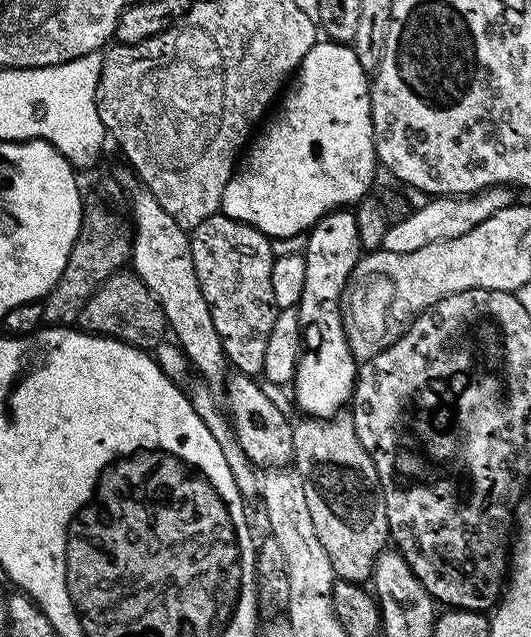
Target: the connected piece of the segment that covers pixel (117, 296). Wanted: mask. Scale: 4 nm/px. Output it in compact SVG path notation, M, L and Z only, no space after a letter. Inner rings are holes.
M122 269L111 278L105 279L103 285L83 305L79 320L80 330L92 331L94 335L106 335L109 339L118 339L132 347L153 349L153 346L167 335L165 314L159 301L143 285L143 281L132 270Z

